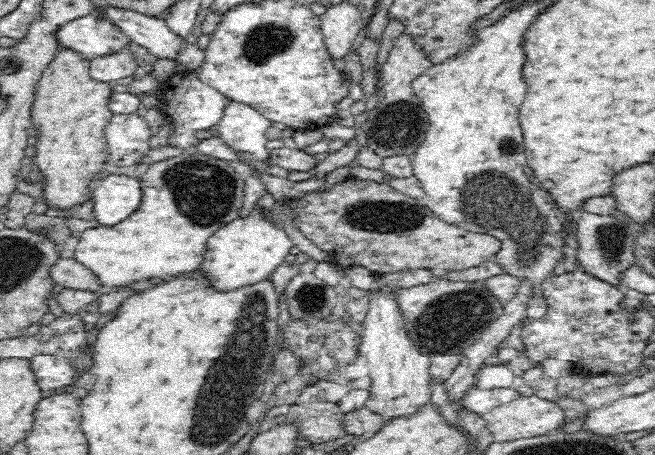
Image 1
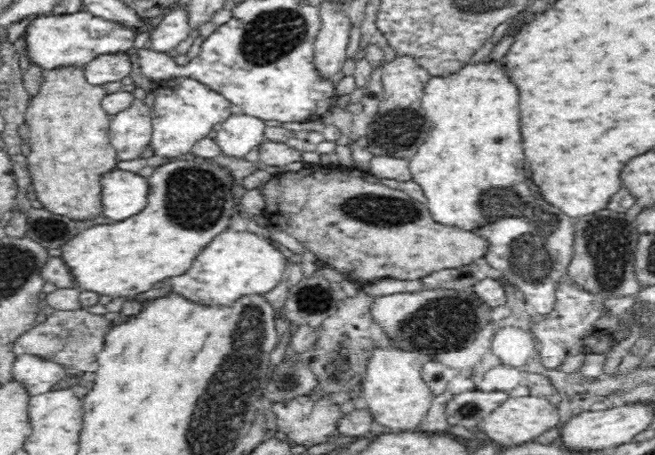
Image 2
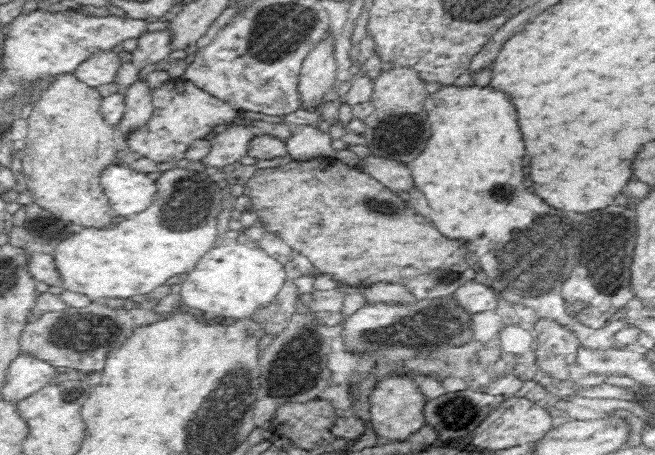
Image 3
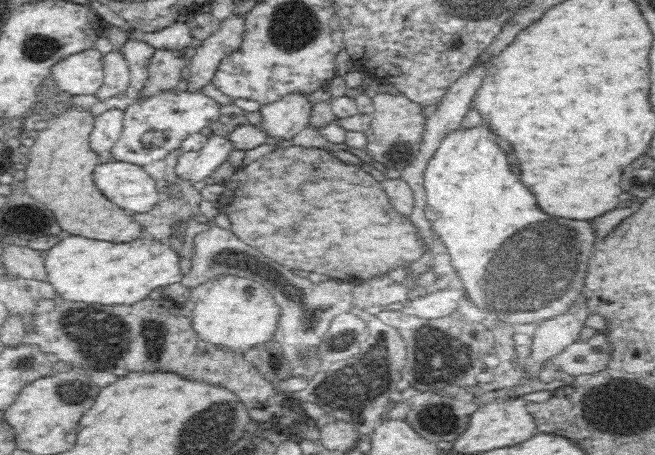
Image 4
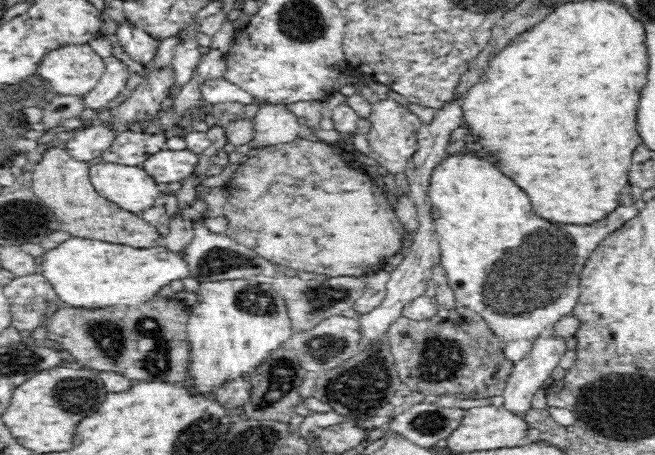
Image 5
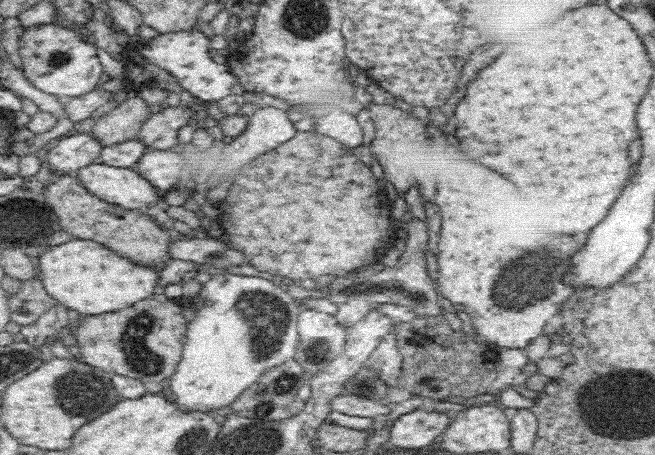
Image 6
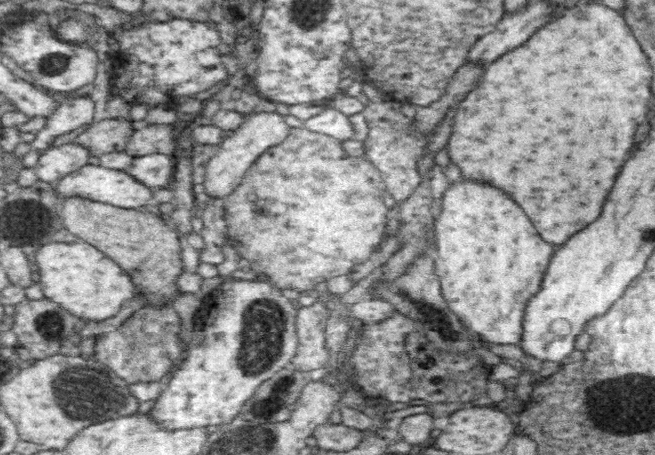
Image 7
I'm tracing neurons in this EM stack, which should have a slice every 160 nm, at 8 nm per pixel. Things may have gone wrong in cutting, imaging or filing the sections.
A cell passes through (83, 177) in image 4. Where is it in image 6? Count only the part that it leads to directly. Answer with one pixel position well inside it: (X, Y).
(130, 235)

